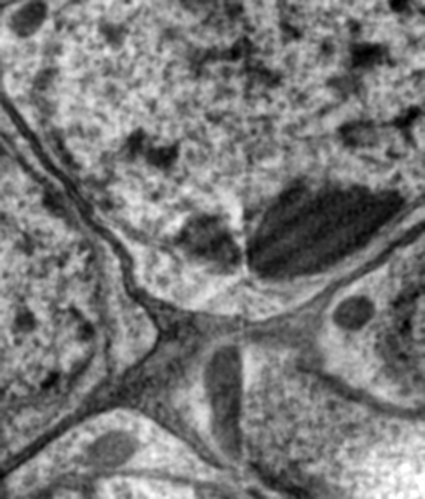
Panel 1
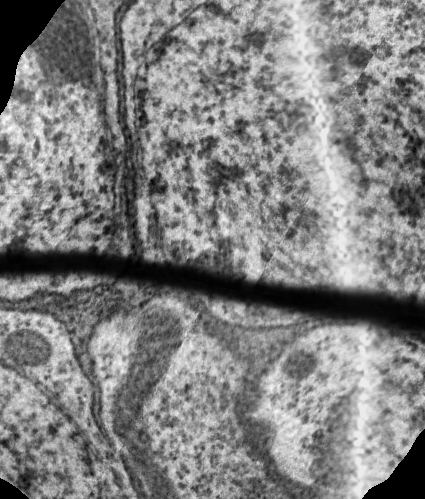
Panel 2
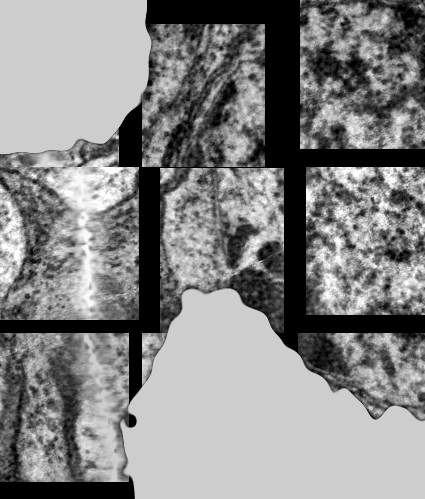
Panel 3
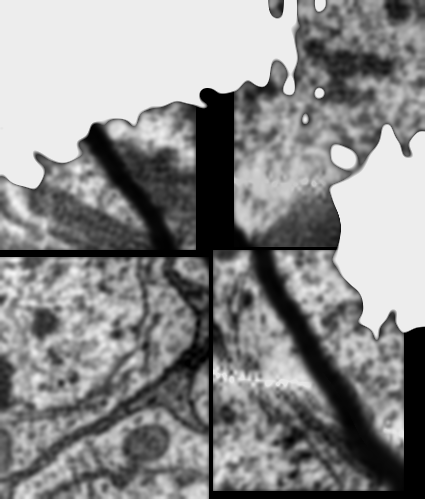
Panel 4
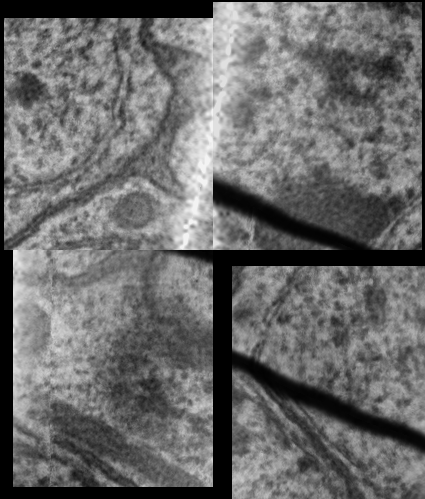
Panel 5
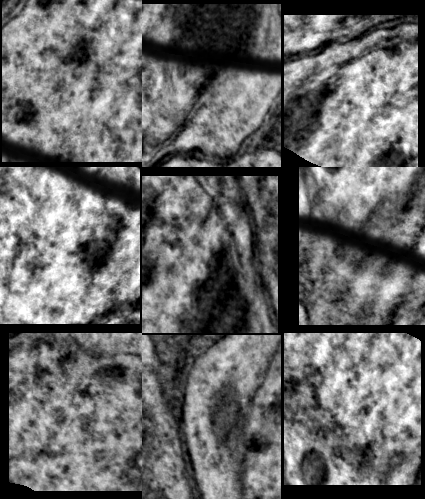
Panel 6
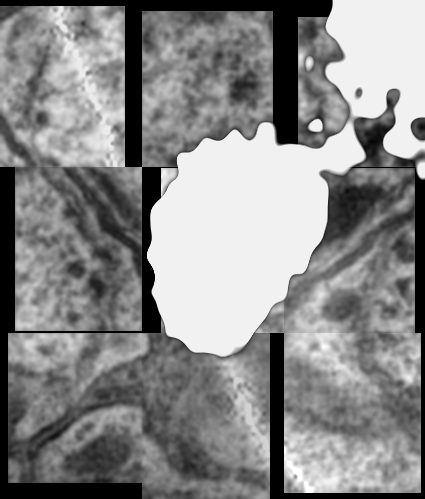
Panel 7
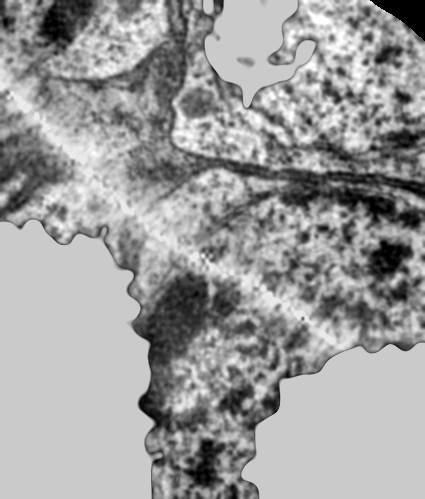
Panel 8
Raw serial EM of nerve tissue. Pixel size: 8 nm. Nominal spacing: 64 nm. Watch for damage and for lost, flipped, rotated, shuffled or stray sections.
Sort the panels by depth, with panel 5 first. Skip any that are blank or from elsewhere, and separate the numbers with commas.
5, 4, 2, 1, 6, 7, 3, 8

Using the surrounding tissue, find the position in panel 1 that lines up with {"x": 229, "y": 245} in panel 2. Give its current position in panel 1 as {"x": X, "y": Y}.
{"x": 203, "y": 204}

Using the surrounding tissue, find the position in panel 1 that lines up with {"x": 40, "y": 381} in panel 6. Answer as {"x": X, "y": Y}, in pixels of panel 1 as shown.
{"x": 49, "y": 263}

